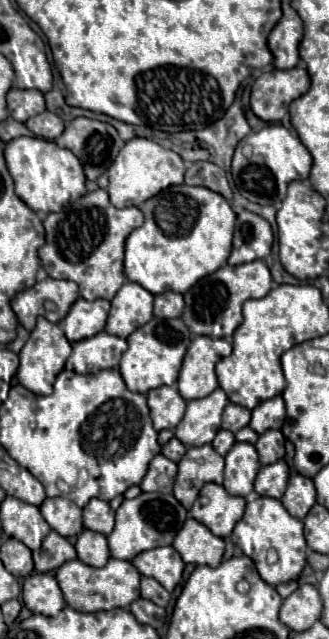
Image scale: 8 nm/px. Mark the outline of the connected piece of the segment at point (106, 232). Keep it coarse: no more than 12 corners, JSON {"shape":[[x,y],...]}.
{"shape":[[88,192],[44,220],[52,278],[112,300],[126,280],[134,206]]}

